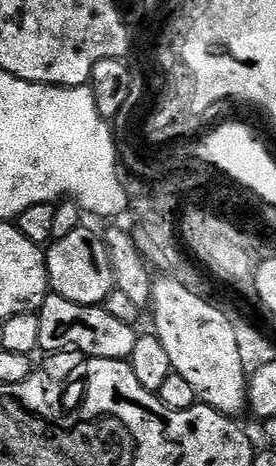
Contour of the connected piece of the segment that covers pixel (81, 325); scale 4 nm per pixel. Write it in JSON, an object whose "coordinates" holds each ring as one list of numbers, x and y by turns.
{"coordinates":[[47,296,37,314,40,318,40,349,46,354,79,352,84,358,95,360,129,361,132,346,136,346,139,337,135,325,112,318,105,307,68,302,68,298,63,296]]}

